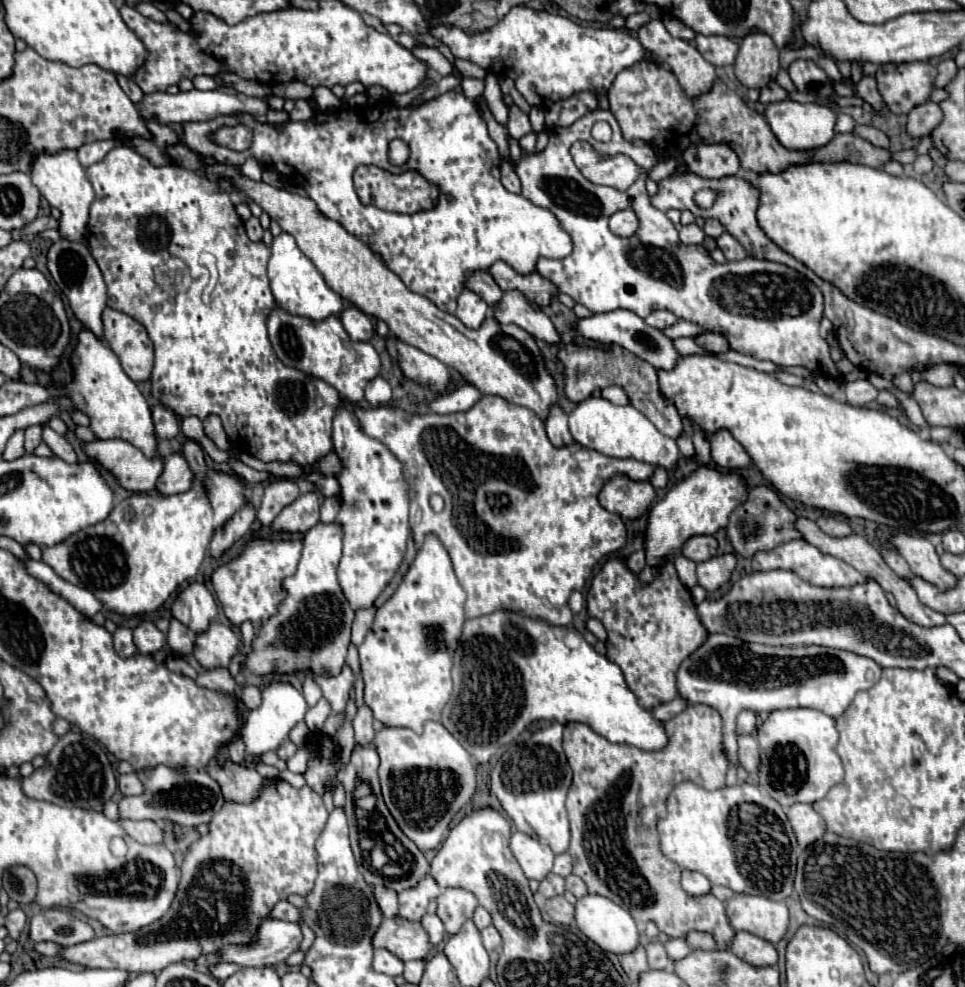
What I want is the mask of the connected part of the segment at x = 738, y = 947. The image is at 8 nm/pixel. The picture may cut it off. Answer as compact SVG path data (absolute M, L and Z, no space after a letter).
M746 931L736 933L736 937L730 945L730 951L754 967L772 967L778 963L776 947Z

